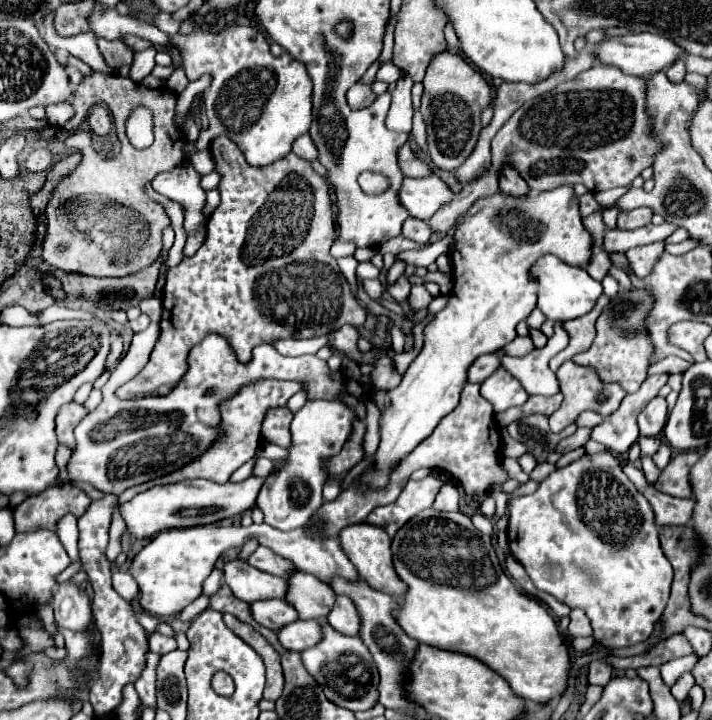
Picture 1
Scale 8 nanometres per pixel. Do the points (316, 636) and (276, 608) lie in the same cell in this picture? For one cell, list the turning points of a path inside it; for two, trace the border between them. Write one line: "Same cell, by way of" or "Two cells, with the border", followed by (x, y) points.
Two cells, with the border (277, 632), (281, 631), (284, 627), (286, 627), (286, 625), (294, 623), (294, 621), (297, 621), (299, 618)

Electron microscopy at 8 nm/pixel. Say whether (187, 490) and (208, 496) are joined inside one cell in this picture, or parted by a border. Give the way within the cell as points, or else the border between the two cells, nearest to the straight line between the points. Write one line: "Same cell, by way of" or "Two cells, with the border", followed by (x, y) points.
Same cell, by way of (198, 495)

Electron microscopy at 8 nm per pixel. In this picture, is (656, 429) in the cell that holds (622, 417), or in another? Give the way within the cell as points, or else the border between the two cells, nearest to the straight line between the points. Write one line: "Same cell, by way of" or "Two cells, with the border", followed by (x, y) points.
Two cells, with the border (641, 436), (637, 424), (639, 412), (642, 411), (642, 409), (646, 407), (646, 405), (652, 399), (654, 399), (654, 397), (658, 396)

